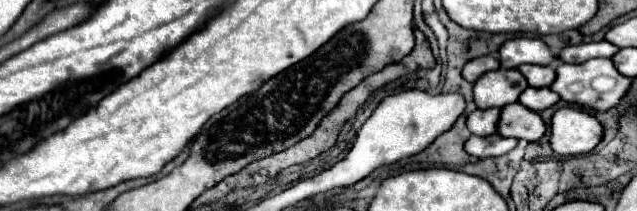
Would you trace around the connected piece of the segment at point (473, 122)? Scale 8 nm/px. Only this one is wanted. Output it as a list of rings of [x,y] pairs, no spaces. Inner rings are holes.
[[[489,108],[489,110],[475,110],[467,116],[467,128],[475,136],[489,136],[497,132],[497,122],[499,122],[499,108]]]

